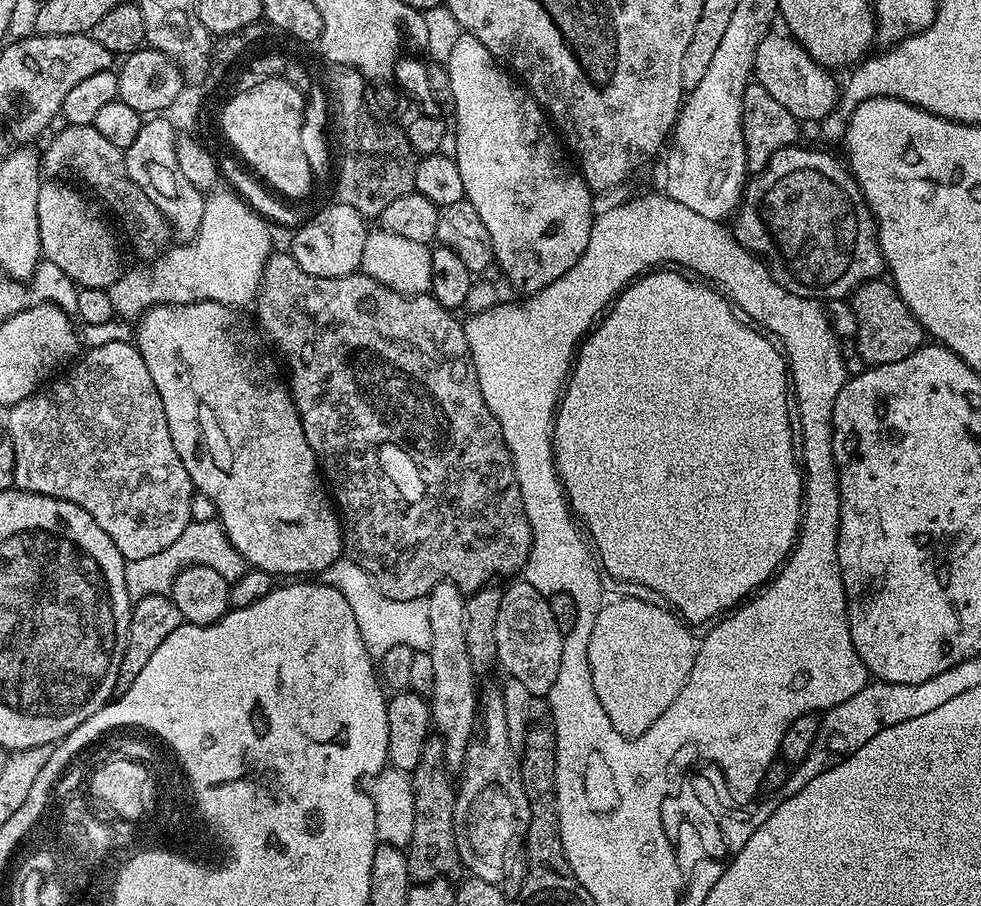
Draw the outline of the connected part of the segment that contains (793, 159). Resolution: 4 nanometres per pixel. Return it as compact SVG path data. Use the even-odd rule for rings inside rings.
M793 146L783 148L770 158L762 172L745 183L730 227L732 235L746 250L764 261L774 282L790 294L811 296L821 302L851 297L860 284L883 277L884 255L876 237L876 220L860 189L860 183L843 163L828 152Z

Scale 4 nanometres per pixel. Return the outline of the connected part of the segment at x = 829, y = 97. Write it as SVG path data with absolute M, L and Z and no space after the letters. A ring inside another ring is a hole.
M769 34L758 42L752 59L752 70L755 83L764 87L781 106L786 106L797 121L813 120L819 122L832 113L840 98L841 89L829 69L824 68L810 54L787 34L775 36Z

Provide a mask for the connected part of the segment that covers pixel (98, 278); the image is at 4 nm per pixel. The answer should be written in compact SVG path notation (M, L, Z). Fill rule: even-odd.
M60 182L41 183L38 190L38 234L43 259L54 262L62 274L66 274L81 288L107 288L117 280L122 271L120 252L116 249L116 236L108 229L108 224L88 205L88 200L79 192L79 187L71 188Z

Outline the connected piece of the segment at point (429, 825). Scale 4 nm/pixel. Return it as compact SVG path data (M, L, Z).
M429 734L422 746L422 755L418 757L418 766L410 774L412 789L414 790L414 834L410 838L406 849L408 869L413 881L439 880L455 877L455 872L461 871L460 855L454 838L454 802L456 789L454 780L451 780L449 766L444 757L444 743L439 734Z

